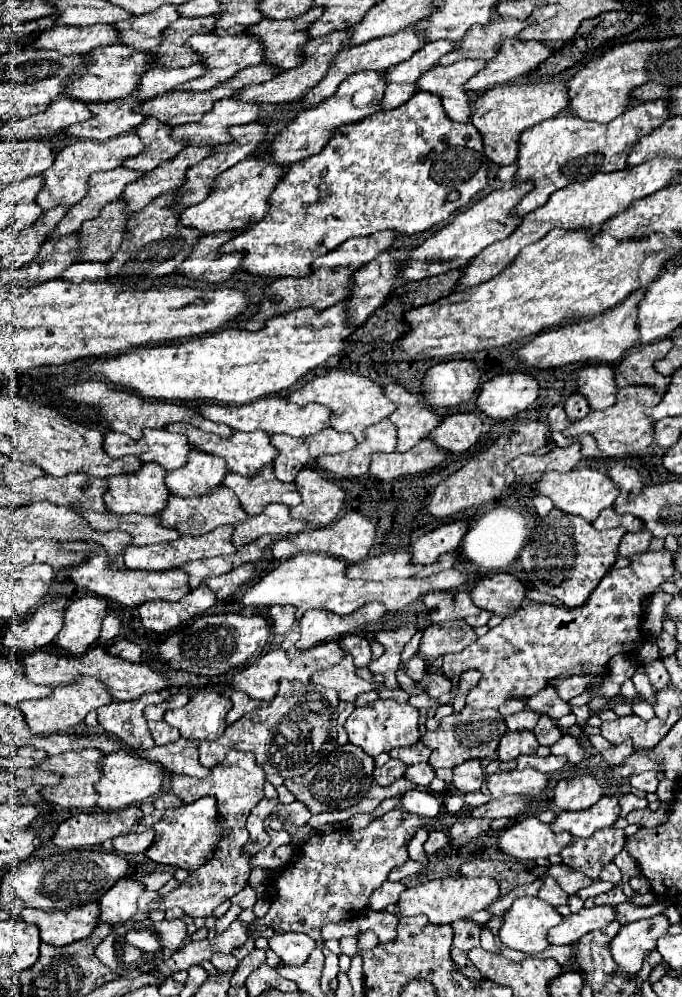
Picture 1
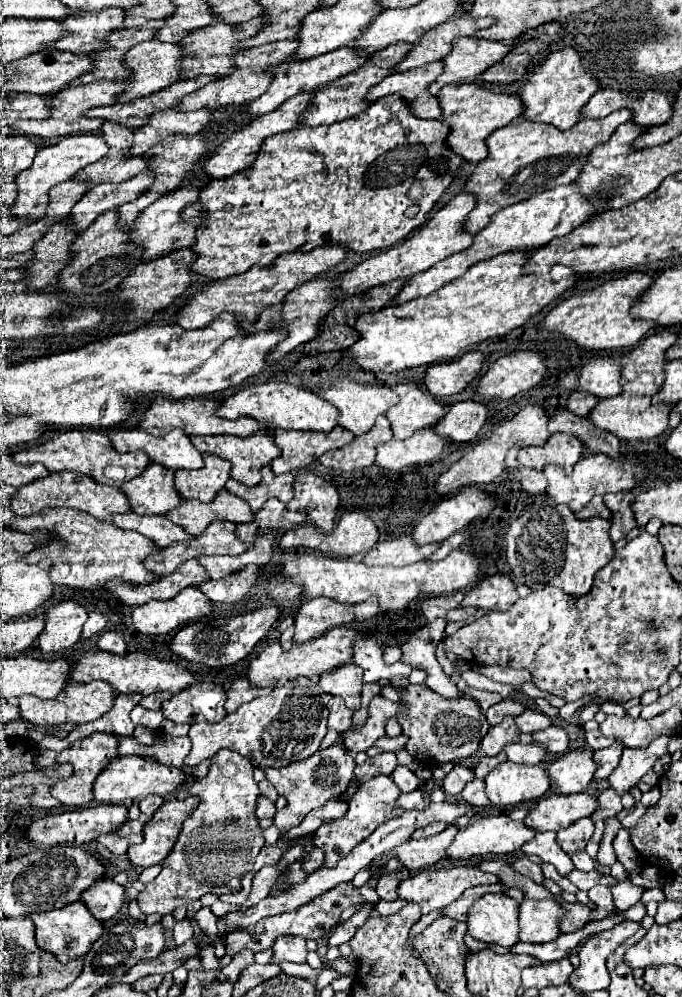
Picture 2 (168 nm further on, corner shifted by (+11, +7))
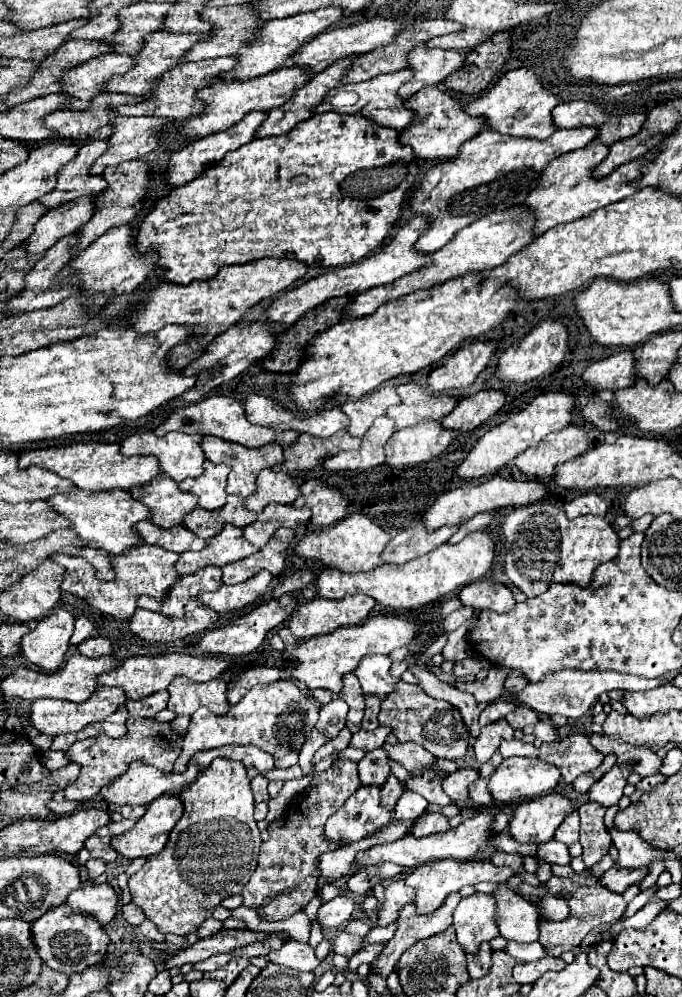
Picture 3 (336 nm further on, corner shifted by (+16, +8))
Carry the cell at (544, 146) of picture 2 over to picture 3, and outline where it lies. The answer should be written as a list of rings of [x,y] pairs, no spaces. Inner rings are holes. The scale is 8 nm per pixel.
[[[576,127],[576,129],[556,129],[548,139],[512,139],[510,135],[496,135],[496,131],[480,131],[474,139],[466,141],[460,153],[444,163],[430,169],[420,185],[410,195],[410,207],[430,219],[430,229],[418,239],[416,249],[438,251],[444,247],[456,231],[474,223],[476,219],[488,215],[490,211],[500,211],[526,201],[530,191],[536,189],[540,173],[552,159],[586,147],[594,141],[596,129]]]

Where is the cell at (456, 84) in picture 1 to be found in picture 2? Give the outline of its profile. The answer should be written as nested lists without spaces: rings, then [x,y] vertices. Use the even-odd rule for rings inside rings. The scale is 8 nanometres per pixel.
[[[441,60],[425,64],[421,68],[413,68],[409,72],[389,74],[379,84],[369,88],[369,92],[365,96],[365,102],[371,104],[381,96],[399,94],[409,104],[409,108],[413,110],[413,114],[417,118],[439,120],[441,106],[437,104],[435,96],[429,96],[429,92],[425,92],[427,84],[433,82],[439,74],[441,74]]]

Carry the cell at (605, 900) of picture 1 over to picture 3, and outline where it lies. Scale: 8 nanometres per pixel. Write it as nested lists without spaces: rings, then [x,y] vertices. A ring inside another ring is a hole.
[[[586,871],[580,873],[580,875],[574,875],[574,877],[558,877],[553,875],[550,881],[542,883],[542,887],[532,887],[532,885],[524,883],[518,893],[522,897],[532,897],[532,899],[538,899],[542,895],[565,897],[565,893],[572,893],[572,899],[570,899],[570,917],[566,921],[554,923],[554,921],[544,921],[540,917],[540,943],[548,949],[548,955],[552,955],[552,957],[560,957],[564,951],[576,949],[582,943],[582,939],[592,929],[596,929],[600,925],[616,923],[622,917],[622,913],[624,913],[624,909],[628,905],[622,899],[622,895],[612,893],[606,887],[602,887],[598,883],[598,877],[588,875]]]

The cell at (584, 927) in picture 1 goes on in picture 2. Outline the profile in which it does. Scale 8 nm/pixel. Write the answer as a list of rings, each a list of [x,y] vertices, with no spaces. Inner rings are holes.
[[[523,900],[519,904],[519,940],[545,944],[559,936],[561,906],[553,900]]]

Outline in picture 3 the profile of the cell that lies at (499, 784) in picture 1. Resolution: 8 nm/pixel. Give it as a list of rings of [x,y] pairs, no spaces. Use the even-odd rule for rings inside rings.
[[[526,757],[504,759],[488,781],[494,801],[512,803],[518,799],[534,799],[554,789],[560,781],[560,771],[552,763]]]

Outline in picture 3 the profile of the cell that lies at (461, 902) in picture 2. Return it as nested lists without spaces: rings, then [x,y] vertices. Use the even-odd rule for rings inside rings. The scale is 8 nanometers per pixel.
[[[454,891],[454,895],[448,895],[448,899],[444,899],[444,903],[438,907],[438,911],[430,913],[430,915],[416,915],[414,905],[410,903],[408,907],[400,909],[400,915],[396,919],[396,933],[394,937],[386,943],[386,947],[382,949],[376,965],[372,965],[372,973],[380,973],[382,977],[388,977],[390,971],[396,967],[400,955],[414,945],[420,939],[426,939],[430,935],[436,935],[440,931],[444,931],[448,925],[452,925],[452,913],[456,909],[456,905],[460,903],[462,895],[458,891]]]

